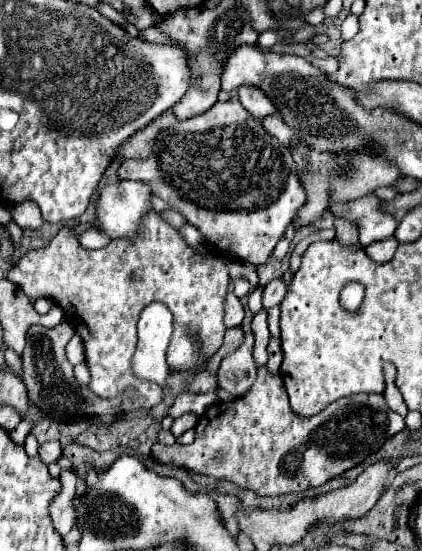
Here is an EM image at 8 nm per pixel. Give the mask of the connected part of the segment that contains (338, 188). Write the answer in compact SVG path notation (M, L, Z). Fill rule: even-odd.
M310 151L310 161L306 171L302 173L302 183L306 189L306 205L300 209L298 219L302 225L314 223L322 211L330 205L332 199L336 201L352 201L358 199L362 195L372 193L376 187L390 187L394 185L394 181L400 177L398 167L394 167L392 163L384 161L378 155L372 153L318 153L318 151Z

